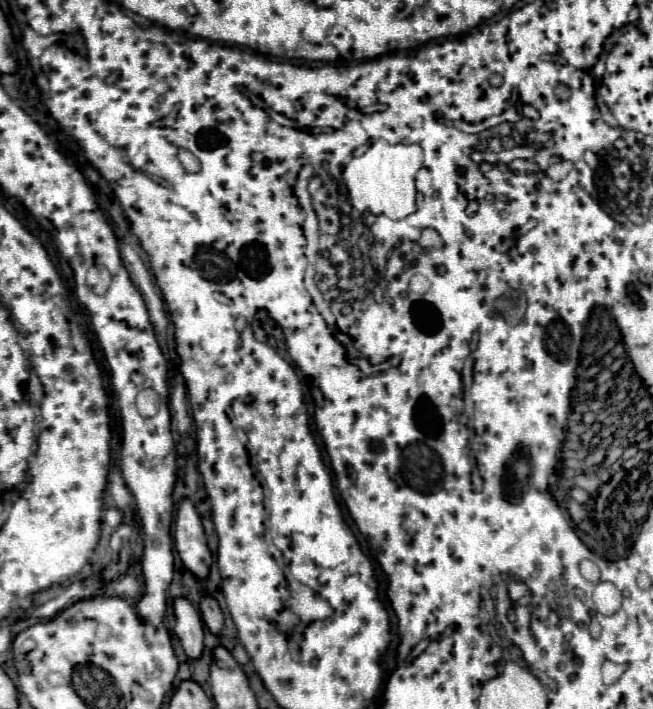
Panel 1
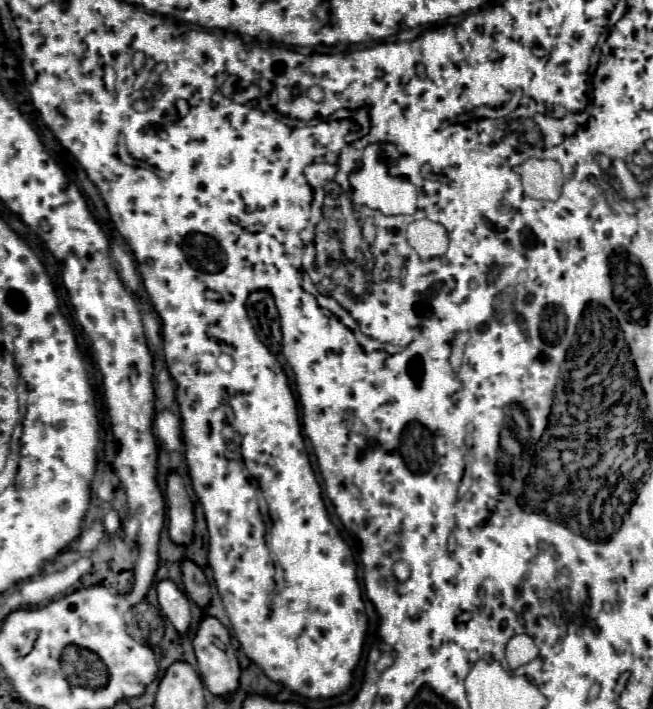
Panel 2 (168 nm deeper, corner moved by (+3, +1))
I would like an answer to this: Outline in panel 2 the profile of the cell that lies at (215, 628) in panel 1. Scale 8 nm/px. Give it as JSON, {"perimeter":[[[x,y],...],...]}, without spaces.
{"perimeter":[[[184,558],[182,560],[182,582],[184,582],[184,590],[186,594],[198,604],[198,606],[206,606],[210,602],[210,586],[208,586],[208,578],[204,574],[204,570]]]}

